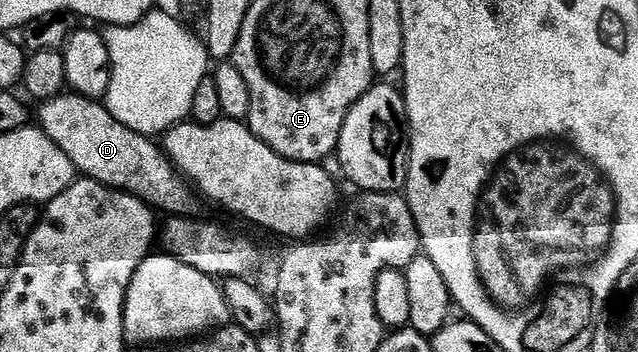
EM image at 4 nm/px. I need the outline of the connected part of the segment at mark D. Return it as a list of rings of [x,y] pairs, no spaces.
[[[65,92],[41,103],[37,107],[39,129],[70,157],[83,177],[126,191],[161,213],[191,215],[195,197],[163,149],[151,137],[126,128],[103,103],[90,99],[87,95]]]

